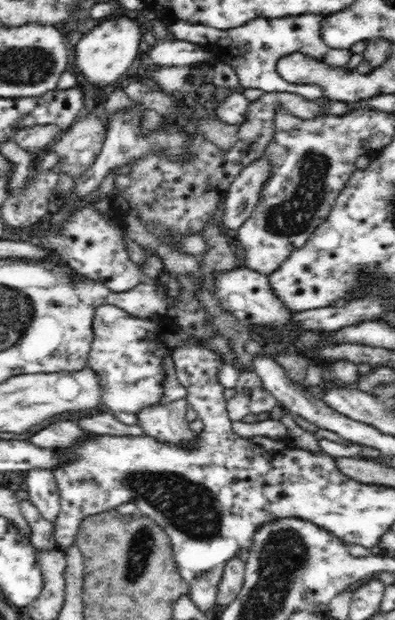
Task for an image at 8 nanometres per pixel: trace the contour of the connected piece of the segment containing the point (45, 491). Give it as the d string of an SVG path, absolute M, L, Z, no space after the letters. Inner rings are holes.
M33 468L27 470L25 477L29 501L39 510L41 515L52 525L57 521L58 511L61 510L58 485L51 469Z

